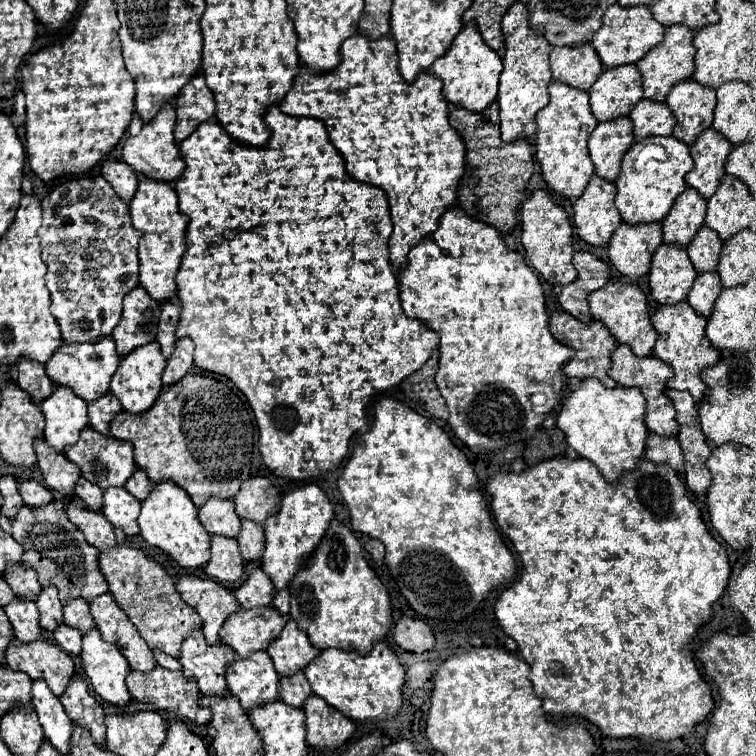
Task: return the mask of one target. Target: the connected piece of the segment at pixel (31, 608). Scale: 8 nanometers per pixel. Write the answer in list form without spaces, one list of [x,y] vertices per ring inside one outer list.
[[[14,599],[12,603],[8,603],[4,607],[12,627],[14,627],[14,633],[16,633],[16,639],[20,643],[32,643],[32,641],[38,641],[40,633],[42,633],[42,627],[40,627],[40,615],[38,615],[38,609],[32,601],[24,601],[24,599]]]

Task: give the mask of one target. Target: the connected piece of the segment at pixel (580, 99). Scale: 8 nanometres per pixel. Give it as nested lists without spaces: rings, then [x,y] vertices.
[[[552,81],[550,85],[550,103],[536,115],[538,133],[536,133],[536,157],[542,165],[542,177],[552,191],[572,199],[582,197],[590,177],[594,175],[594,163],[588,153],[588,137],[596,129],[598,121],[590,111],[588,93],[574,89],[566,83]]]

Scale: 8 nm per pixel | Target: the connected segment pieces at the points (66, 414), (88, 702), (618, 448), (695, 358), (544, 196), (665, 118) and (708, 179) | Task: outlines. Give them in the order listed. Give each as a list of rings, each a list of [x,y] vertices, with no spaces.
[[[58,385],[54,393],[40,403],[40,411],[46,419],[44,439],[56,453],[64,453],[72,447],[78,441],[80,431],[88,427],[86,403],[68,387]]]
[[[74,675],[70,679],[70,685],[68,685],[66,693],[60,697],[60,701],[66,709],[66,715],[72,719],[74,725],[88,729],[92,739],[98,745],[106,745],[106,741],[104,741],[104,733],[106,733],[104,709],[96,701],[96,697],[92,695],[92,691],[88,689],[86,681],[80,675]]]
[[[586,379],[578,391],[572,391],[558,413],[556,425],[564,431],[566,443],[578,457],[590,459],[606,481],[620,481],[620,475],[636,469],[646,449],[648,429],[644,423],[646,401],[642,393],[632,387],[606,389],[598,379]]]
[[[686,301],[678,303],[678,305],[662,305],[652,313],[652,325],[658,331],[658,339],[654,345],[654,355],[658,359],[662,359],[664,363],[668,363],[674,369],[674,379],[668,381],[668,389],[676,389],[676,391],[690,391],[694,401],[700,403],[706,391],[706,385],[700,377],[700,373],[706,367],[712,367],[720,361],[720,353],[716,349],[712,349],[706,333],[704,333],[704,325],[706,319],[700,317]]]
[[[534,191],[532,197],[522,205],[522,245],[532,267],[550,285],[568,285],[576,281],[578,273],[572,265],[572,223],[568,213],[556,205],[548,191]]]
[[[642,99],[630,113],[634,123],[634,137],[654,137],[654,135],[672,135],[674,115],[666,103],[656,103],[650,99]]]
[[[712,127],[706,129],[690,147],[694,169],[686,175],[688,187],[696,189],[704,199],[710,199],[724,177],[724,165],[730,151],[732,143],[728,139],[724,139]]]

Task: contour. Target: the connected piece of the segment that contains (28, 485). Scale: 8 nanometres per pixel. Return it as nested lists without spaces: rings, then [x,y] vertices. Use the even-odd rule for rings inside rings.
[[[38,481],[20,483],[20,495],[24,499],[24,505],[28,505],[28,507],[44,507],[52,501],[50,491],[46,487],[42,487]]]

